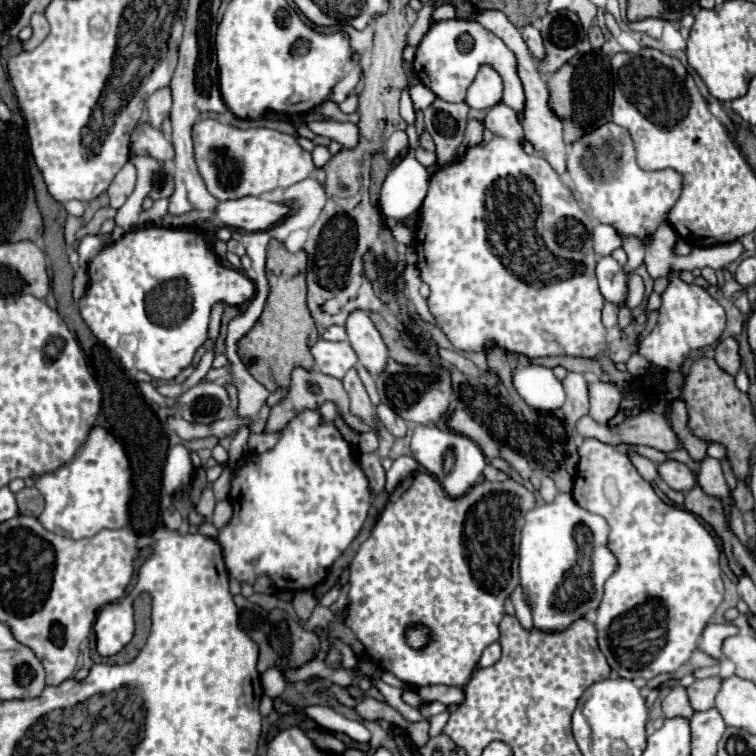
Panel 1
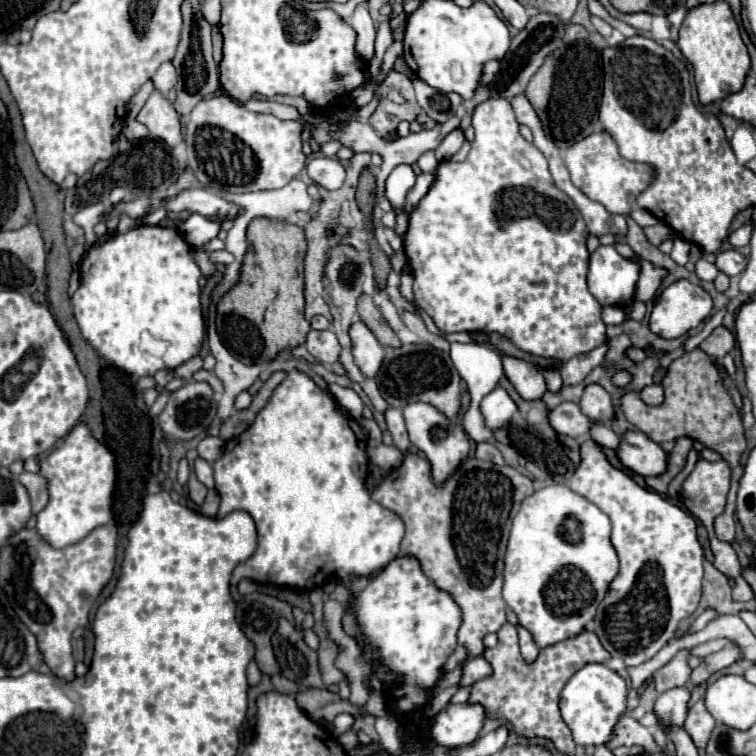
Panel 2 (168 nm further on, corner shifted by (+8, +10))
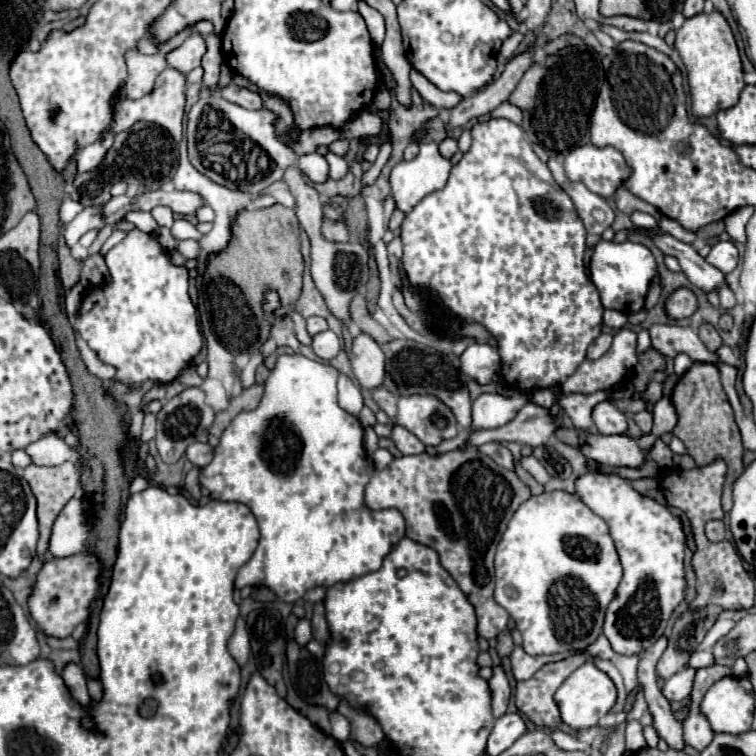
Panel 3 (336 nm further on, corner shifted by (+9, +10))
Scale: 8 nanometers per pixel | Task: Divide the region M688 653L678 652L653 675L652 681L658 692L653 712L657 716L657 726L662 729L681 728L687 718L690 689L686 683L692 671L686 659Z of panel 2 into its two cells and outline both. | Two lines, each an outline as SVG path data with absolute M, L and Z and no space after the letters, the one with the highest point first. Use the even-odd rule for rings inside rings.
M688 651L678 652L668 664L665 664L653 675L652 681L658 695L663 694L666 690L671 690L671 688L686 687L692 671L686 659L688 653Z
M687 687L671 688L658 695L653 711L657 716L657 726L662 729L681 728L687 718L689 697Z

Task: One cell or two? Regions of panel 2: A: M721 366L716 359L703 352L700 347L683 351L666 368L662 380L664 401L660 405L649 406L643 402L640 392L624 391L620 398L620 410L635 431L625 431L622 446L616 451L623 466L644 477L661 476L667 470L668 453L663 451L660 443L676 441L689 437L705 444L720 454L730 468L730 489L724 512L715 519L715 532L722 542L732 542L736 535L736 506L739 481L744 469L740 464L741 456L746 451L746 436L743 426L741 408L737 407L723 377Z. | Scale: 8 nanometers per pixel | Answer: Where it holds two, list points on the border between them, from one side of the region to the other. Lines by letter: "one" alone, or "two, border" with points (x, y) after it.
A: two, border (635, 430), (642, 431), (659, 444)

